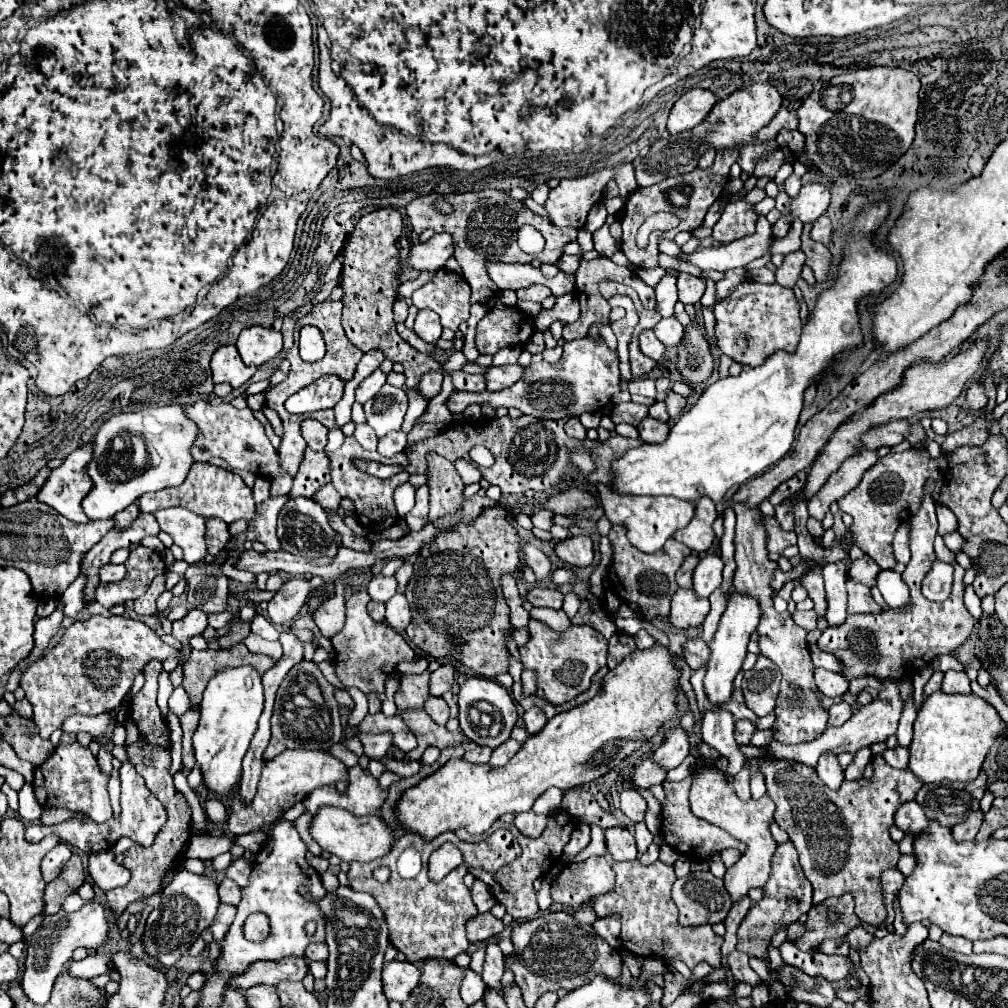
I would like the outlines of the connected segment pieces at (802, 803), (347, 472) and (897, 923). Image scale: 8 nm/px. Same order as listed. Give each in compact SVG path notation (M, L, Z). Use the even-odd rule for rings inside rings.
M881 756L873 758L873 768L875 772L869 780L845 780L839 792L825 788L815 768L789 760L765 764L763 776L767 794L777 804L775 822L787 830L799 852L801 868L813 886L813 902L819 904L831 896L849 892L855 898L855 914L861 923L878 927L887 916L881 902L879 876L883 870L897 866L899 846L891 840L889 828L895 824L895 812L903 804L903 798L907 798L907 802L915 800L923 784L909 770L891 768ZM865 900L869 903L856 905Z
M347 436L343 446L337 450L337 452L331 452L327 454L329 460L331 460L331 482L335 484L337 492L343 496L343 498L349 498L353 504L355 504L355 518L359 520L359 524L367 530L373 530L373 532L381 532L385 528L391 528L393 524L397 524L399 516L397 516L397 510L395 510L395 504L393 504L393 492L397 490L397 486L405 484L409 480L409 472L403 470L391 478L375 478L363 470L359 470L355 466L355 458L363 458L363 460L375 460L379 464L399 464L403 468L407 468L407 458L403 454L397 454L393 458L385 458L381 456L379 452L365 452L361 448L361 444L353 438L353 436Z
M899 894L894 899L895 920L893 922L894 932L900 936L904 936L907 931L907 926L903 922L903 915L899 904Z

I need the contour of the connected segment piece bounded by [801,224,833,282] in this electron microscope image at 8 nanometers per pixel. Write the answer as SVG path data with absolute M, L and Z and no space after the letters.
M805 224L803 234L801 234L801 242L803 242L801 248L807 256L807 266L813 270L817 282L825 282L831 274L831 260L833 260L829 248L811 238L811 224Z

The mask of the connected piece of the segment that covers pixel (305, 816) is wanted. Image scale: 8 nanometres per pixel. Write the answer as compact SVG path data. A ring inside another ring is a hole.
M303 812L297 820L293 820L293 826L295 826L295 830L299 832L301 840L307 844L309 852L315 854L315 856L319 856L319 854L321 854L321 848L317 848L317 842L309 836L309 820L311 820L311 818L313 818L313 816L311 816L309 812Z

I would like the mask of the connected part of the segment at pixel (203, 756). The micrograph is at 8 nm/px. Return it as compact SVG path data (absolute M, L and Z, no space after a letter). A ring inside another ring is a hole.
M239 666L221 670L209 680L203 692L203 700L199 704L201 712L199 726L193 734L195 760L201 766L203 784L207 786L207 790L219 796L227 796L235 790L243 772L241 762L255 736L261 710L263 710L263 684L261 674L257 674L255 668Z

